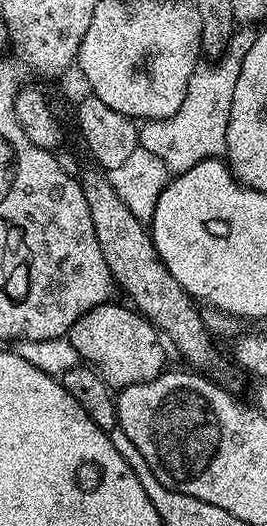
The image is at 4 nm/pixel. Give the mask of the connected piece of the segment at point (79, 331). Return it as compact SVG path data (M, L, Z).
M110 301L85 312L65 335L67 341L73 344L80 359L86 365L98 370L101 377L112 388L153 380L165 370L164 343L161 341L159 331L130 305L115 305L114 301Z

